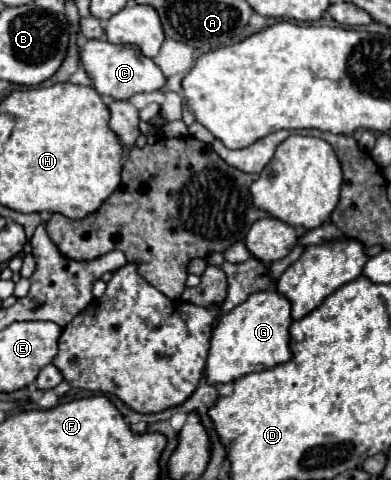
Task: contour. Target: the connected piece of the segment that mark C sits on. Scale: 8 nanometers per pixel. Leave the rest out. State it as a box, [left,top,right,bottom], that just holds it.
[81,39,167,99]

